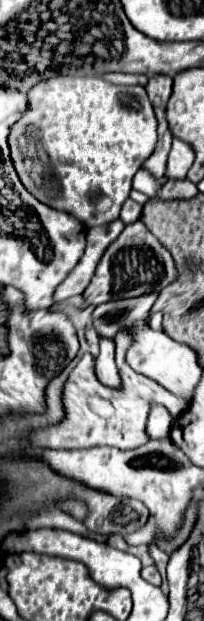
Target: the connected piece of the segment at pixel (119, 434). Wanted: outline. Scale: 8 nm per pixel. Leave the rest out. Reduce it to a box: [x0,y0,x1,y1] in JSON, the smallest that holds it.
[26,331,188,449]

